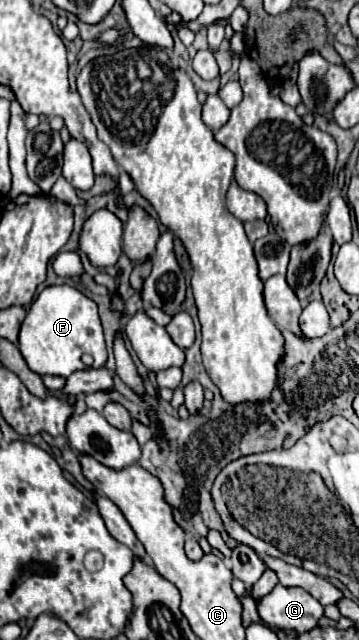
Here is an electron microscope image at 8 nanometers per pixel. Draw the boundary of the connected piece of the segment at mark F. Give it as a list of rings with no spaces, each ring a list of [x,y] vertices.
[[[69,285],[45,287],[29,307],[27,317],[21,325],[19,349],[29,369],[39,375],[69,377],[75,371],[87,369],[87,365],[81,361],[85,353],[89,353],[95,359],[93,367],[103,367],[107,363],[107,349],[101,321],[97,315],[97,305],[75,287]]]

